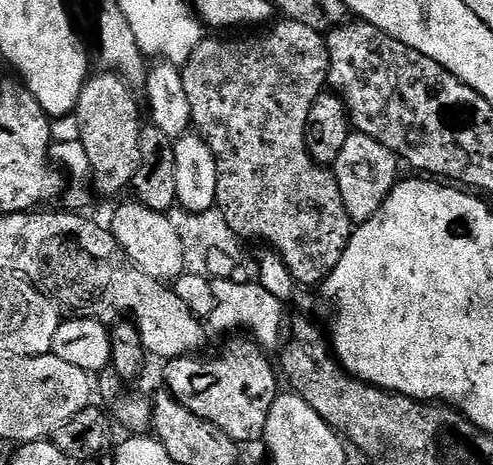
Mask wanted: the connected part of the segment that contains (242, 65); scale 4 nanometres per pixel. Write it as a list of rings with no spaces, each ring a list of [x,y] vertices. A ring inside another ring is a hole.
[[[286,18],[278,21],[280,24],[270,25],[271,33],[263,32],[260,36],[247,36],[244,40],[211,40],[205,38],[193,50],[193,54],[182,65],[181,71],[185,82],[185,95],[189,98],[189,110],[191,111],[191,123],[197,129],[198,135],[207,141],[213,150],[213,158],[217,162],[217,198],[215,203],[225,220],[229,224],[239,240],[264,240],[264,245],[270,246],[279,253],[279,257],[285,262],[285,266],[291,272],[296,285],[303,284],[322,285],[329,273],[335,269],[337,262],[341,262],[341,254],[351,241],[353,222],[345,210],[345,202],[341,199],[341,186],[337,186],[337,178],[330,167],[313,162],[309,150],[305,146],[305,122],[309,118],[309,110],[313,110],[313,102],[328,87],[327,71],[329,66],[329,50],[327,49],[327,37],[322,32],[313,30],[313,26],[304,26],[303,23]]]

